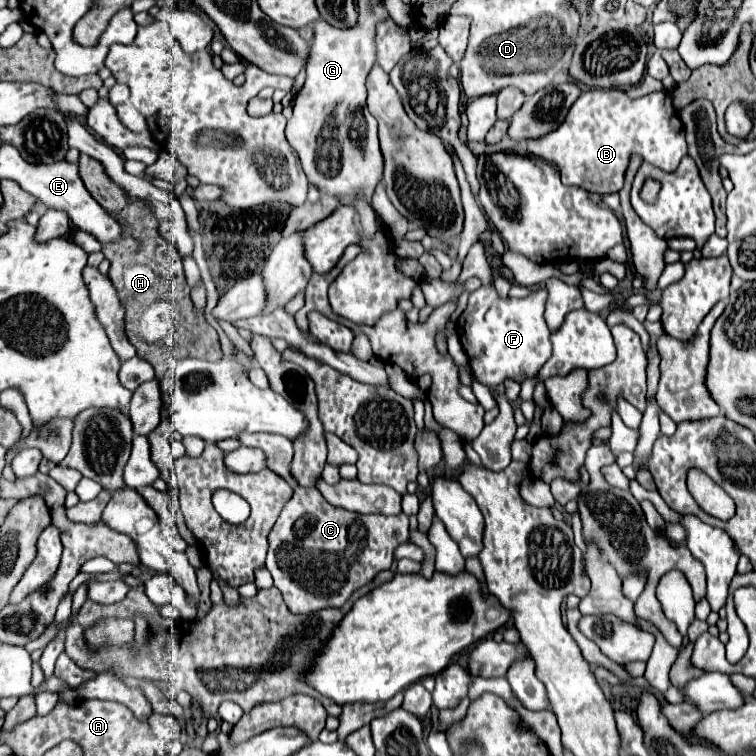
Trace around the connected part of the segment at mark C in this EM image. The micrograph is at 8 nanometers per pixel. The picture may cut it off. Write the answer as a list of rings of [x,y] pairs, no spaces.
[[[300,488],[294,490],[292,500],[284,506],[280,518],[276,520],[270,536],[270,548],[266,556],[266,568],[274,578],[274,586],[282,592],[286,606],[296,614],[308,614],[322,608],[340,608],[344,606],[352,592],[372,582],[372,578],[392,564],[392,552],[398,544],[408,542],[408,516],[362,516],[348,510],[330,506],[318,490]]]

